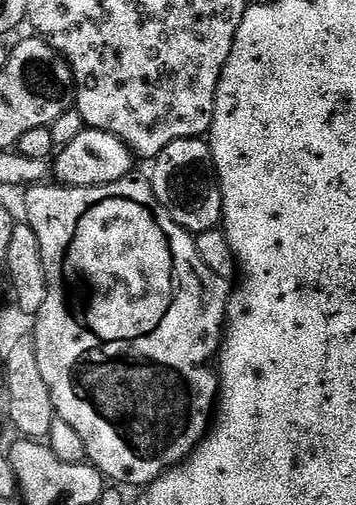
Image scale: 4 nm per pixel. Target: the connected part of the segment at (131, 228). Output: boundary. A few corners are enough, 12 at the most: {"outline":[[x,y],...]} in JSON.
{"outline":[[152,182],[34,185],[39,370],[106,480],[211,426],[231,283]]}

